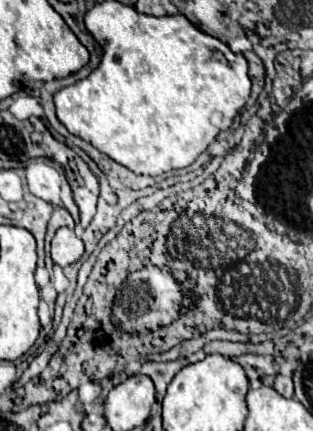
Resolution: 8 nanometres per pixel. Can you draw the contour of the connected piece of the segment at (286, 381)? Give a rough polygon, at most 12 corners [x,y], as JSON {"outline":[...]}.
{"outline":[[277,374],[273,388],[293,398],[293,380]]}

